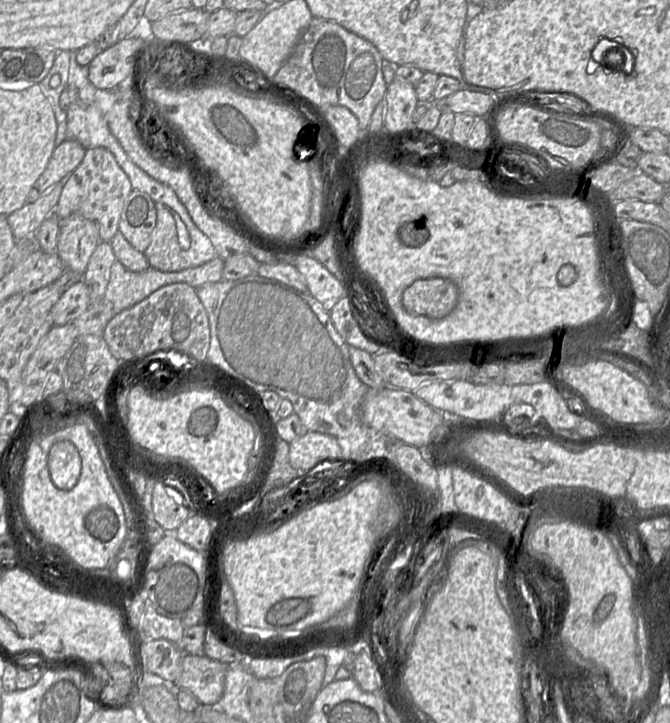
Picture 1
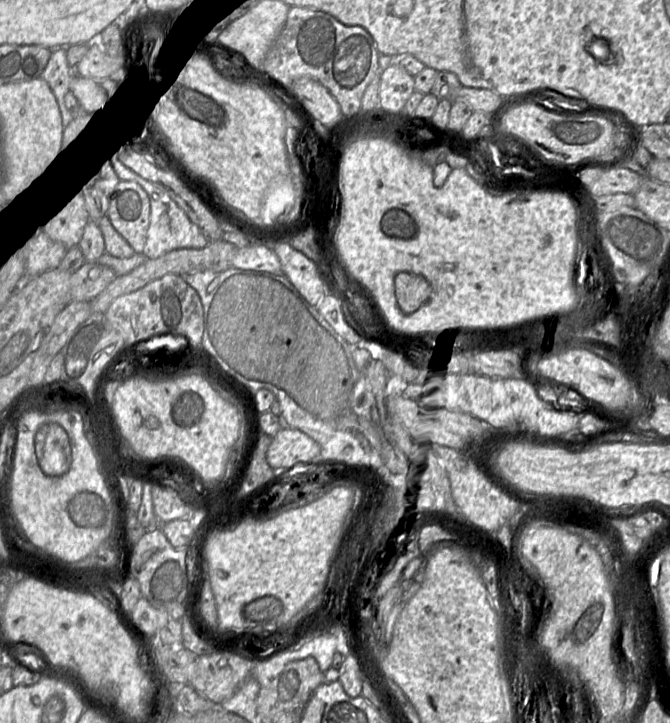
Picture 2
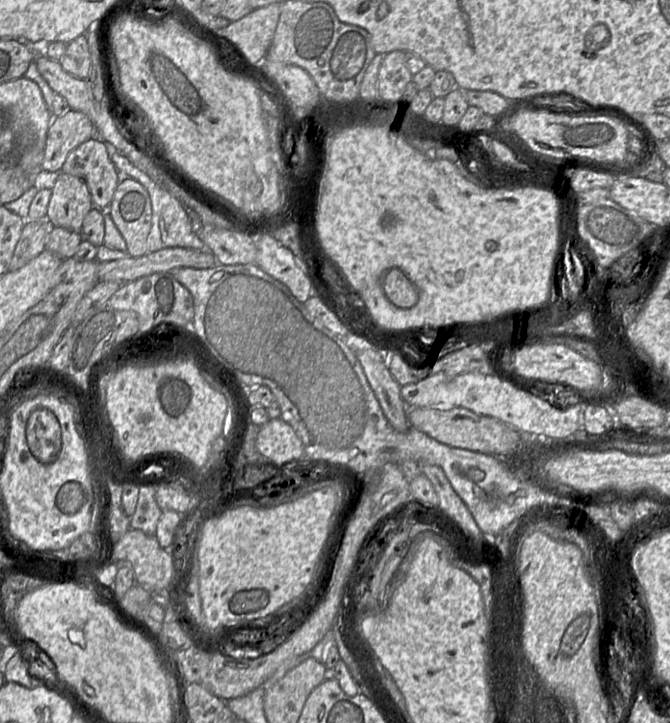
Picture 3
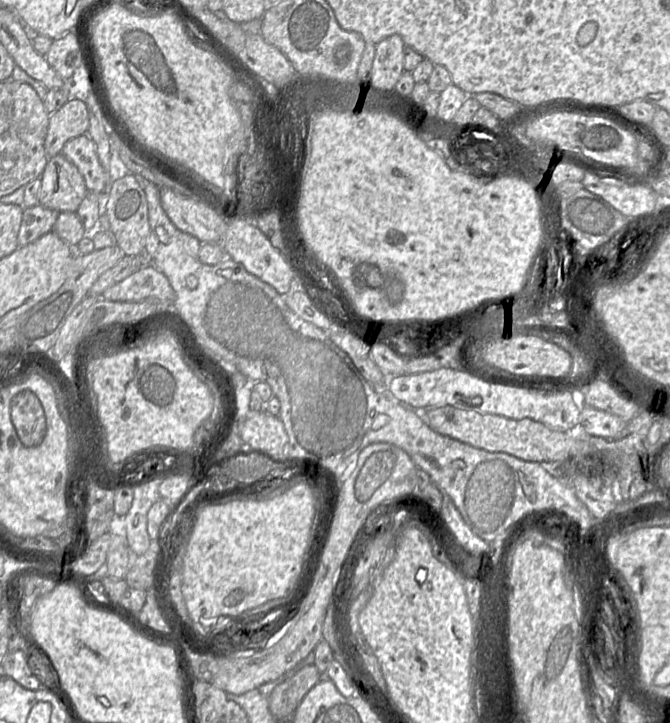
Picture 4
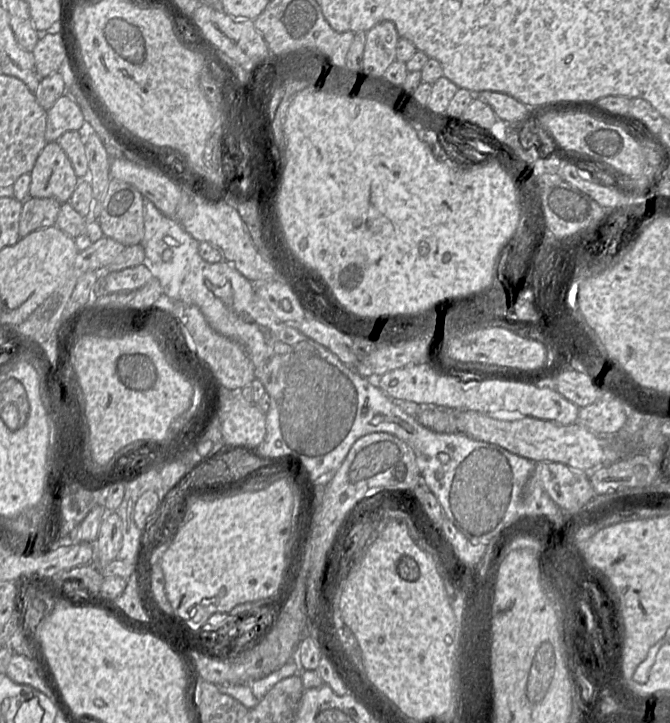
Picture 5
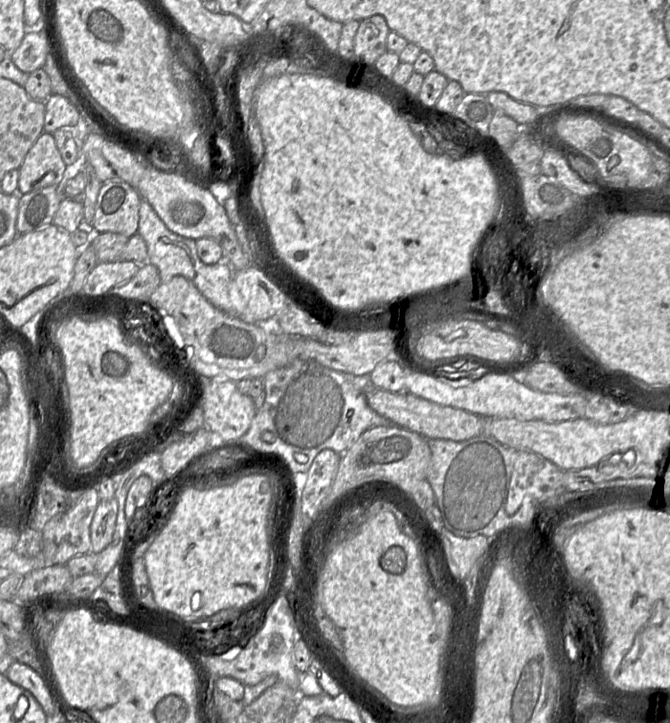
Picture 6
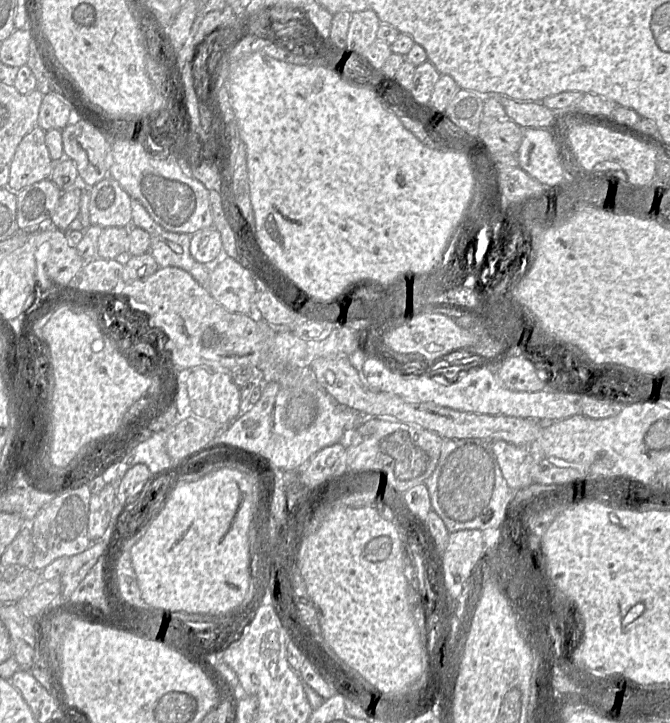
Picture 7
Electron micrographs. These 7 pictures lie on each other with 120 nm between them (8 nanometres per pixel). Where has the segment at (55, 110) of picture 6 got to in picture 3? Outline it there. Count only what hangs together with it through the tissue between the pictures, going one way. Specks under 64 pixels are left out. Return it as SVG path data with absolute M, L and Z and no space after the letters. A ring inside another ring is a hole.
M70 110L55 117L47 133L42 170L61 172L68 154L89 140L93 132L92 121L80 111Z

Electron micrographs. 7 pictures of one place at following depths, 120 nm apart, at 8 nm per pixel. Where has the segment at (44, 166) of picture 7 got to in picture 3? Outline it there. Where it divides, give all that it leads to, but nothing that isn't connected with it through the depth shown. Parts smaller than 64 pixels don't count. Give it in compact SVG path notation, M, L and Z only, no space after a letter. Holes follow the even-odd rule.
M59 172L48 204L47 218L54 227L81 232L83 220L94 207L86 183Z

